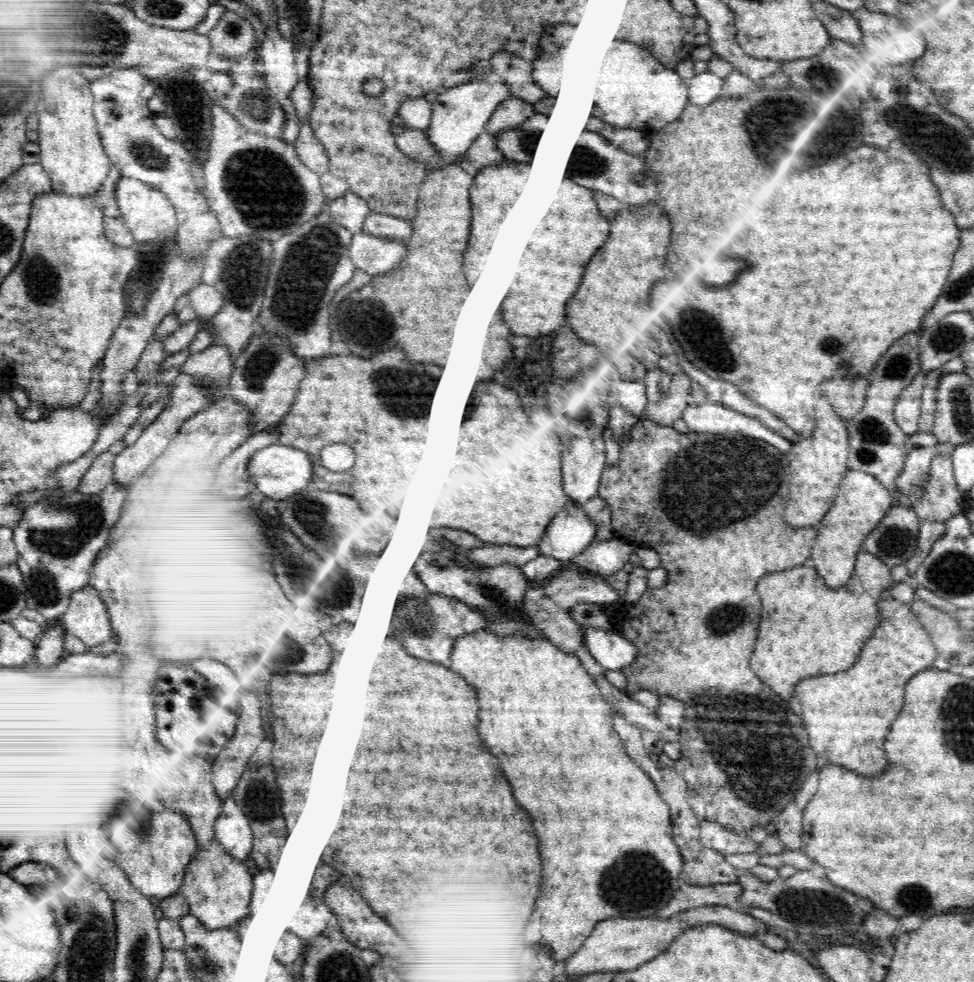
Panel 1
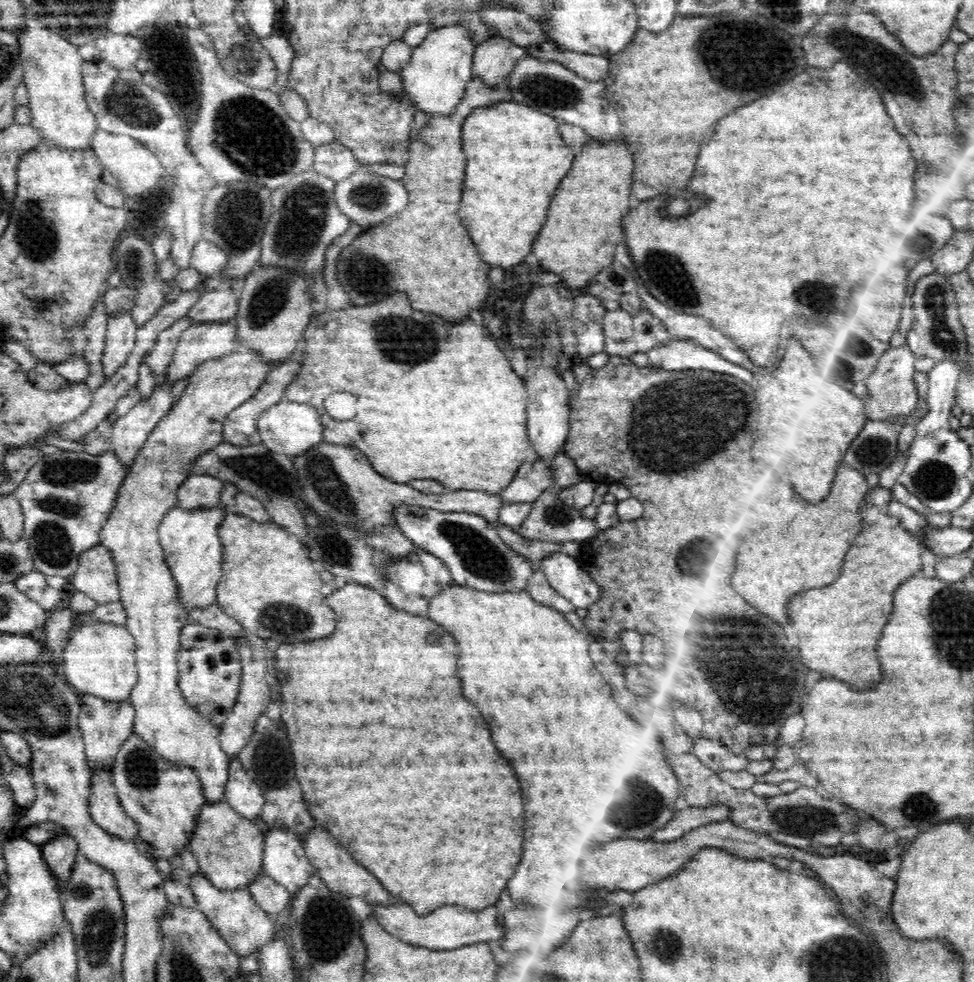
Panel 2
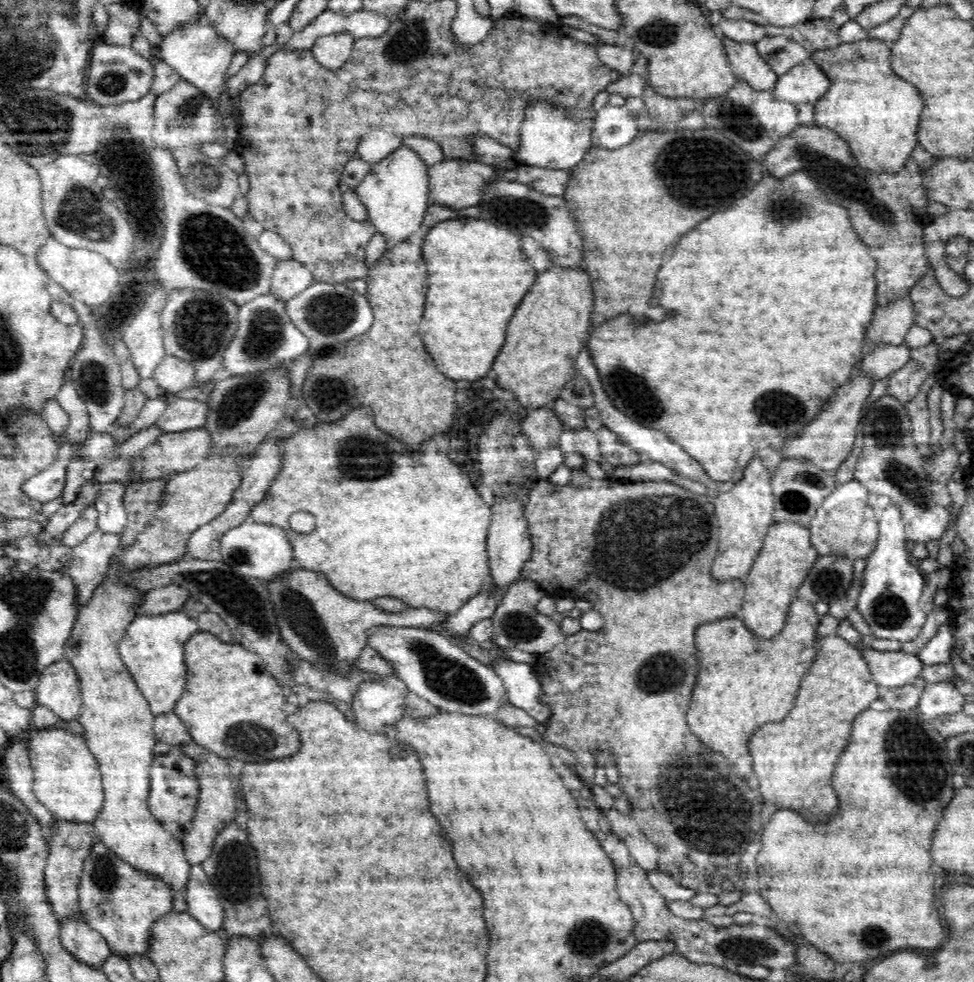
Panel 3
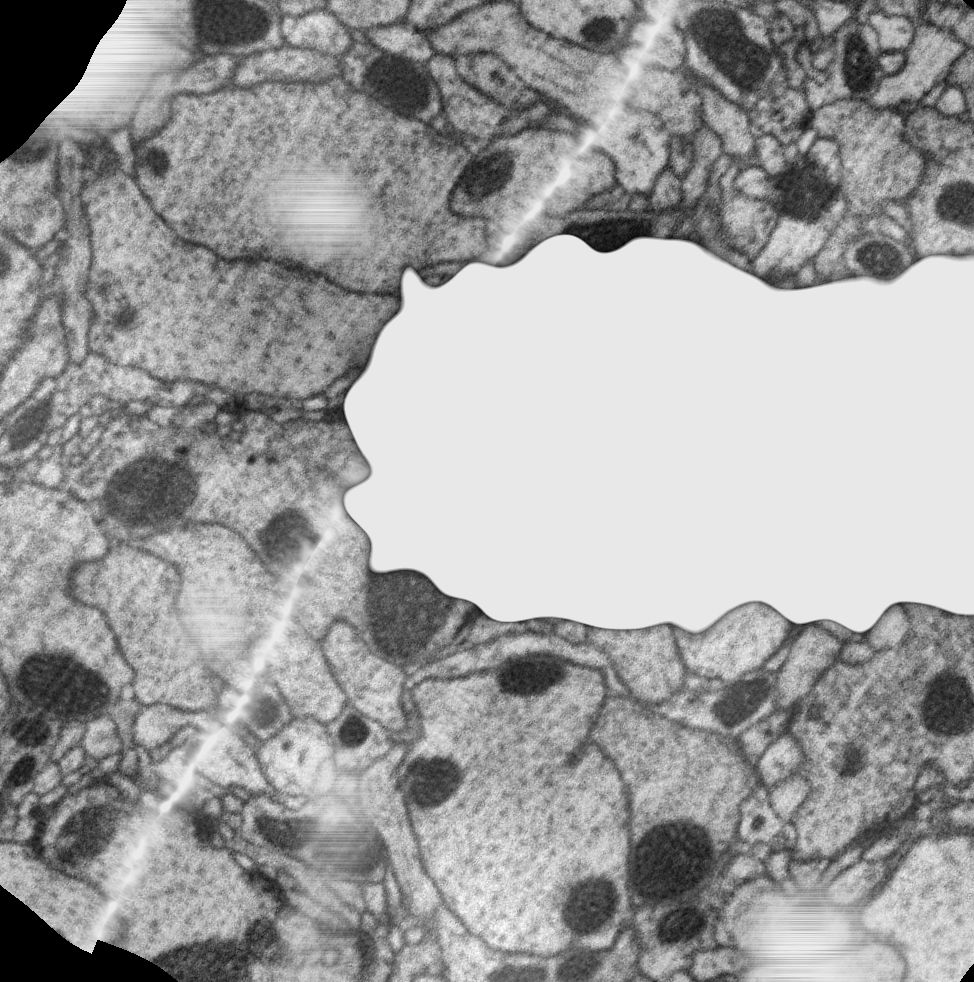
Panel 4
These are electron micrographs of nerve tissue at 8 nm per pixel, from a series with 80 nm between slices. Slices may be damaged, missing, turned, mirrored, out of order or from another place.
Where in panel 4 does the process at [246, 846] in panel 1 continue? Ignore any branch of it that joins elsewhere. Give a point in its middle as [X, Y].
[400, 40]

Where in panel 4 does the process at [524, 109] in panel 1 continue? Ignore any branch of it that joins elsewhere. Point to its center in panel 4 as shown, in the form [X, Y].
[812, 650]

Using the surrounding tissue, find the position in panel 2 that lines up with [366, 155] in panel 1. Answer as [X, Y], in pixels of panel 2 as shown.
[350, 100]

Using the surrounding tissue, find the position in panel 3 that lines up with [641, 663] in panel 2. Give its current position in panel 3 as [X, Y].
[603, 775]

